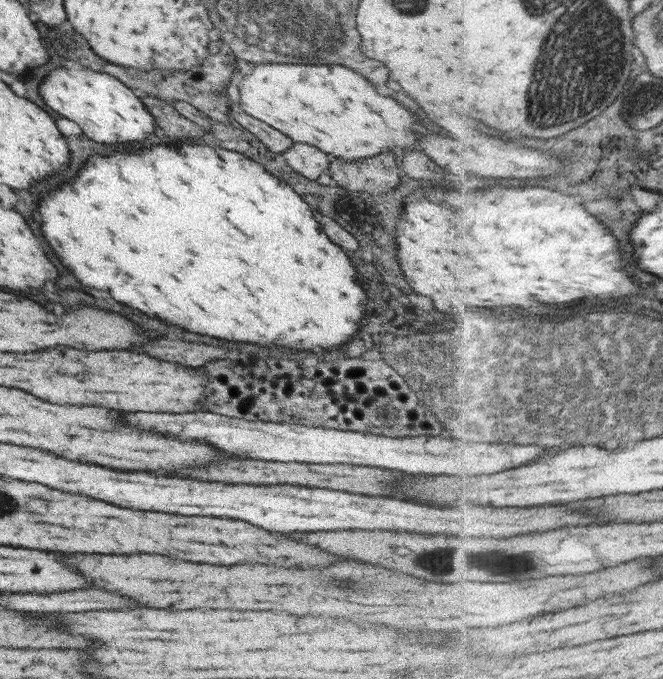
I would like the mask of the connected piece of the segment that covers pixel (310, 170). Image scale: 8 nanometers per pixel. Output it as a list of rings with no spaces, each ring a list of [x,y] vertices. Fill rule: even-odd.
[[[295,142],[282,153],[285,161],[300,175],[316,180],[324,169],[329,168],[332,158],[315,146]]]

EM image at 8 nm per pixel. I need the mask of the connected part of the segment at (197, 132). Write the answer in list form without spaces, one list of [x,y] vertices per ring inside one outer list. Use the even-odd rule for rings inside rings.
[[[143,94],[140,96],[150,114],[155,116],[157,126],[171,139],[200,138],[205,134],[202,126],[182,116],[169,102]]]

